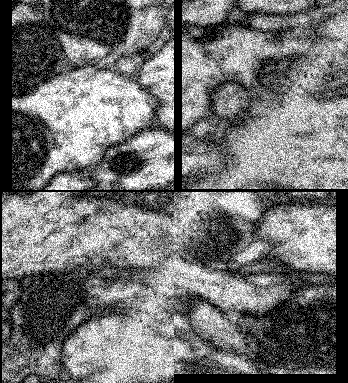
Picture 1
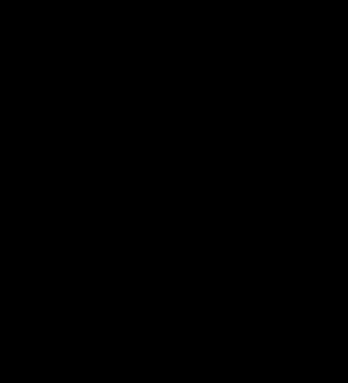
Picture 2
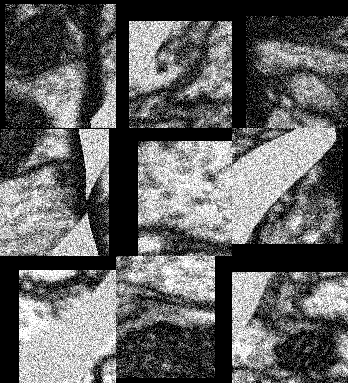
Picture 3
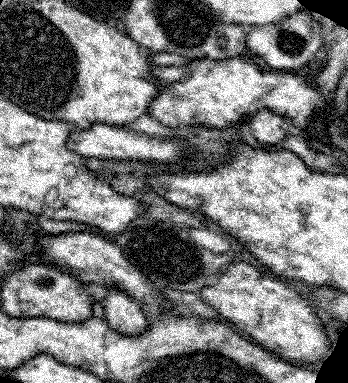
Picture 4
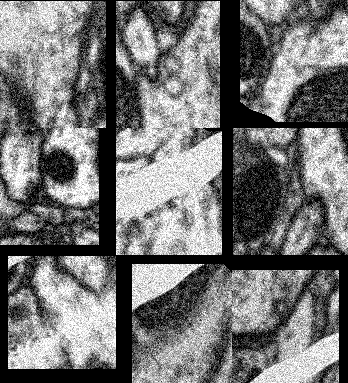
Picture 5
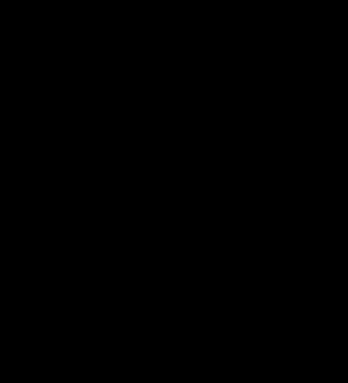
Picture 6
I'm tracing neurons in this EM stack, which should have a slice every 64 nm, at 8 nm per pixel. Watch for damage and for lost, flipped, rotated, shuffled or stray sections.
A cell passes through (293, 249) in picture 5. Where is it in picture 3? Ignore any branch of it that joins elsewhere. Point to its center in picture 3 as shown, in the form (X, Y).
(308, 91)

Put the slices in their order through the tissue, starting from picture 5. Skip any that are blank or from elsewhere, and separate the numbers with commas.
5, 4, 3, 1

